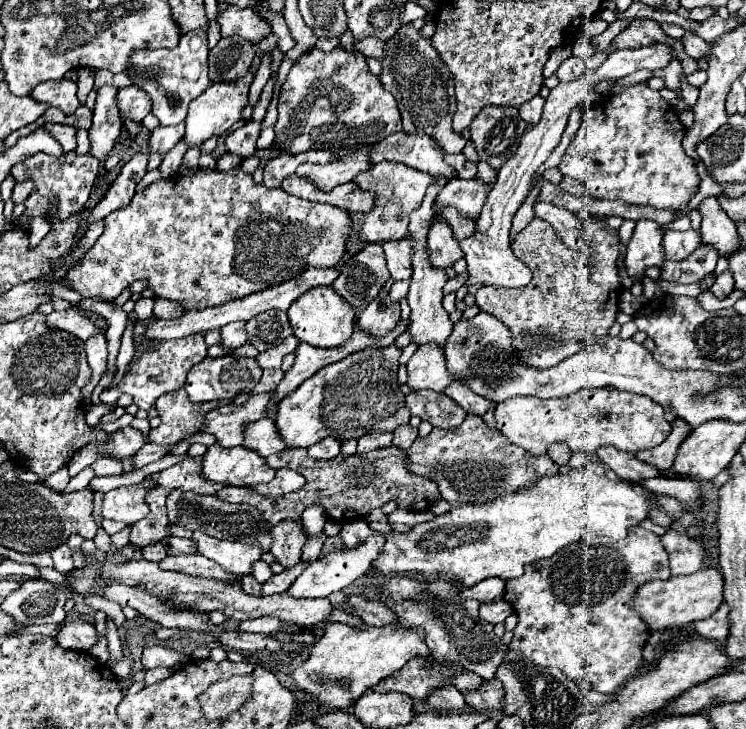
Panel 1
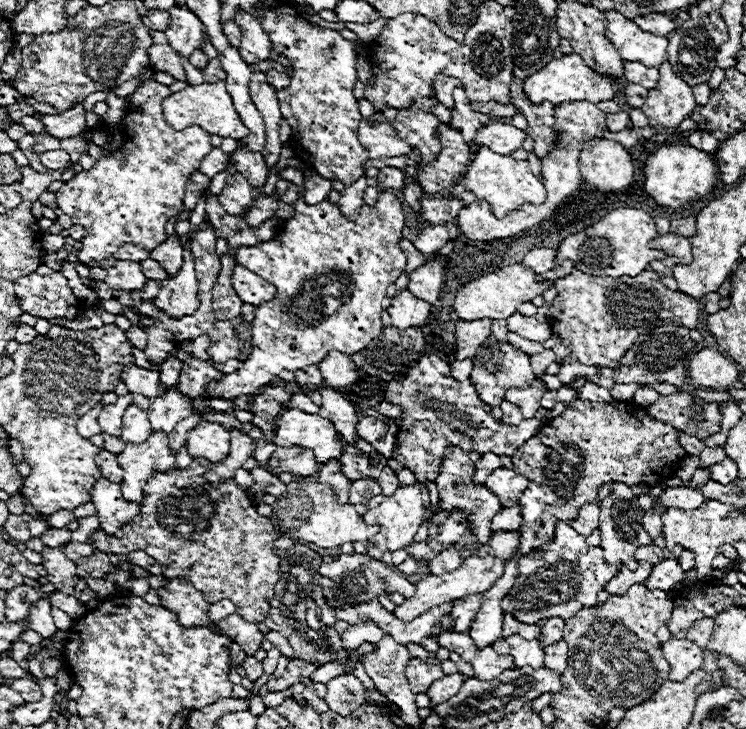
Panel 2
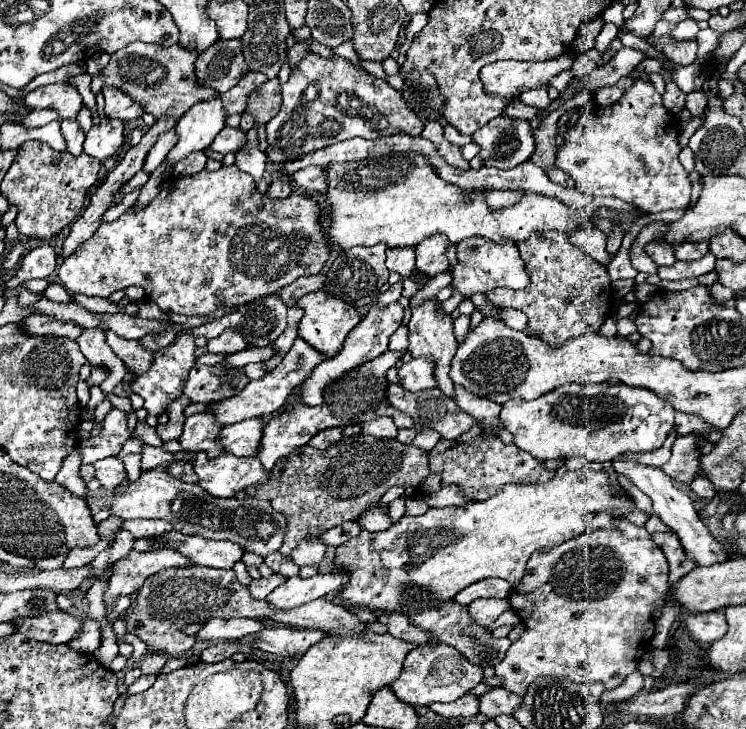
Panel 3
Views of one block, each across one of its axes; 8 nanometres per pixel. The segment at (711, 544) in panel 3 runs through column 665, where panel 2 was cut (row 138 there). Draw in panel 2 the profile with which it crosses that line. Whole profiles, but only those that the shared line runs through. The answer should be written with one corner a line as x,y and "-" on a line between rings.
494,122
494,124
482,126
476,132
472,146
488,146
490,150
494,150
498,154
512,154
514,150
518,150
522,146
524,136
526,136
524,130
518,130
510,124

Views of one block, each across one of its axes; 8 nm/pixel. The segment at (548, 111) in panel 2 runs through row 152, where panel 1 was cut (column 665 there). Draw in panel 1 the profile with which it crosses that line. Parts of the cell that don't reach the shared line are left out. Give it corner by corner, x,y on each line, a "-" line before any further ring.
670,530
666,536
662,536
662,544
668,550
669,566
674,576
694,574
700,570
704,558
704,546
698,538

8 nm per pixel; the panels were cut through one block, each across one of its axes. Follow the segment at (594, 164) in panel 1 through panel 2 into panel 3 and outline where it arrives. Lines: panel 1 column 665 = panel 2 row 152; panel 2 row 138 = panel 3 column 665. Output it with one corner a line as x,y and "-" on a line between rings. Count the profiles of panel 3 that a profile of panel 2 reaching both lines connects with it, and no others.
636,80
612,106
598,106
582,114
580,122
566,136
566,144
558,150
556,162
564,158
564,168
560,170
572,176
576,188
584,194
614,196
642,212
662,212
686,208
690,202
692,182
678,154
678,130
672,126
662,96
650,82

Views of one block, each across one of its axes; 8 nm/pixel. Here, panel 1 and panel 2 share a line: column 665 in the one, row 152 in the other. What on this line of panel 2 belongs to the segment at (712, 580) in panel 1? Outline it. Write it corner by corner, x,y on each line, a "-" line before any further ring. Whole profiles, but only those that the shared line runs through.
600,138
584,142
578,162
582,178
600,192
618,192
634,180
630,152
622,144
610,142

